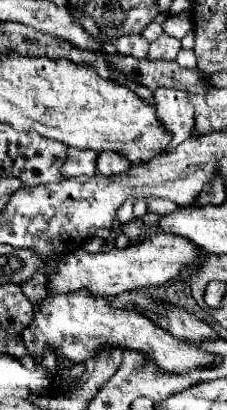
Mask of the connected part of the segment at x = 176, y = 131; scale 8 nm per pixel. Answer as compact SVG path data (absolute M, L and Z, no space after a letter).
M158 88L154 92L156 96L156 116L160 116L160 124L172 132L172 144L168 144L166 152L176 148L176 144L182 144L182 140L188 140L194 128L194 108L188 104L186 90L168 90Z

